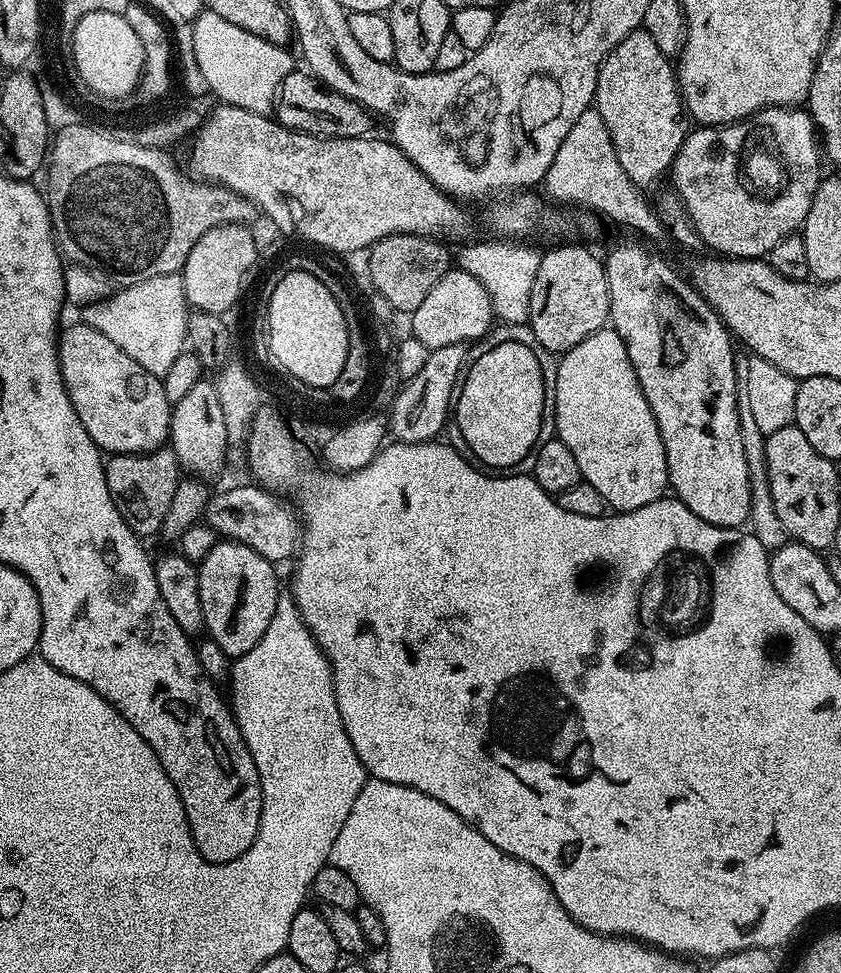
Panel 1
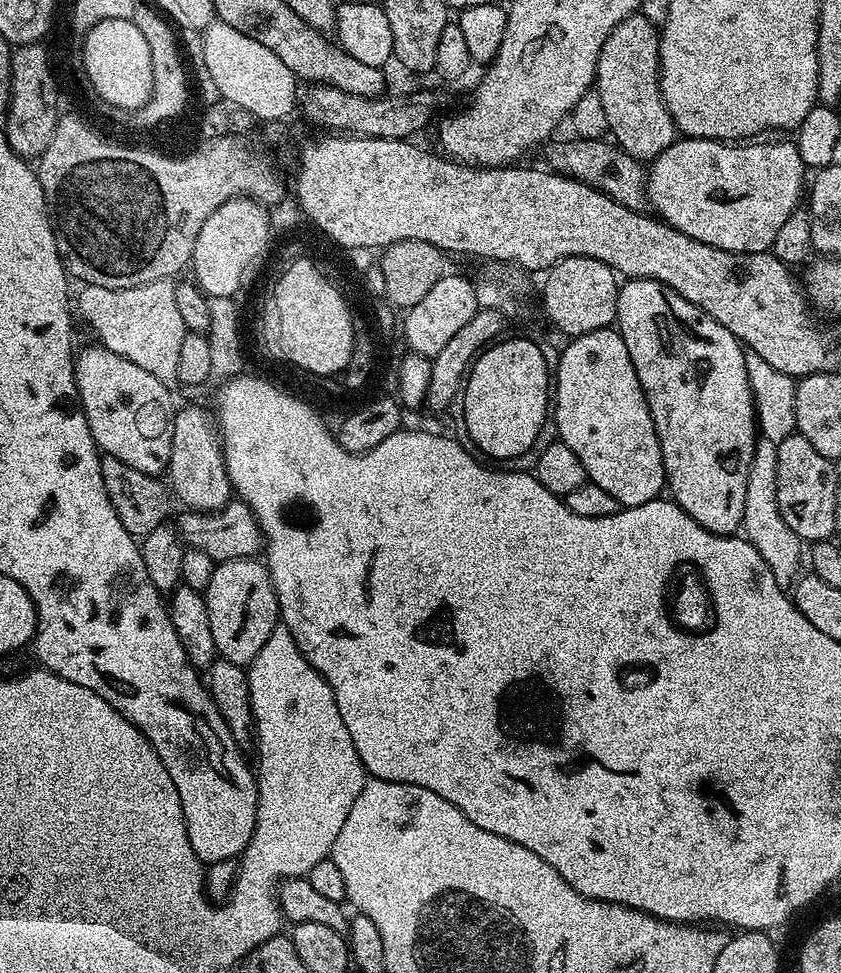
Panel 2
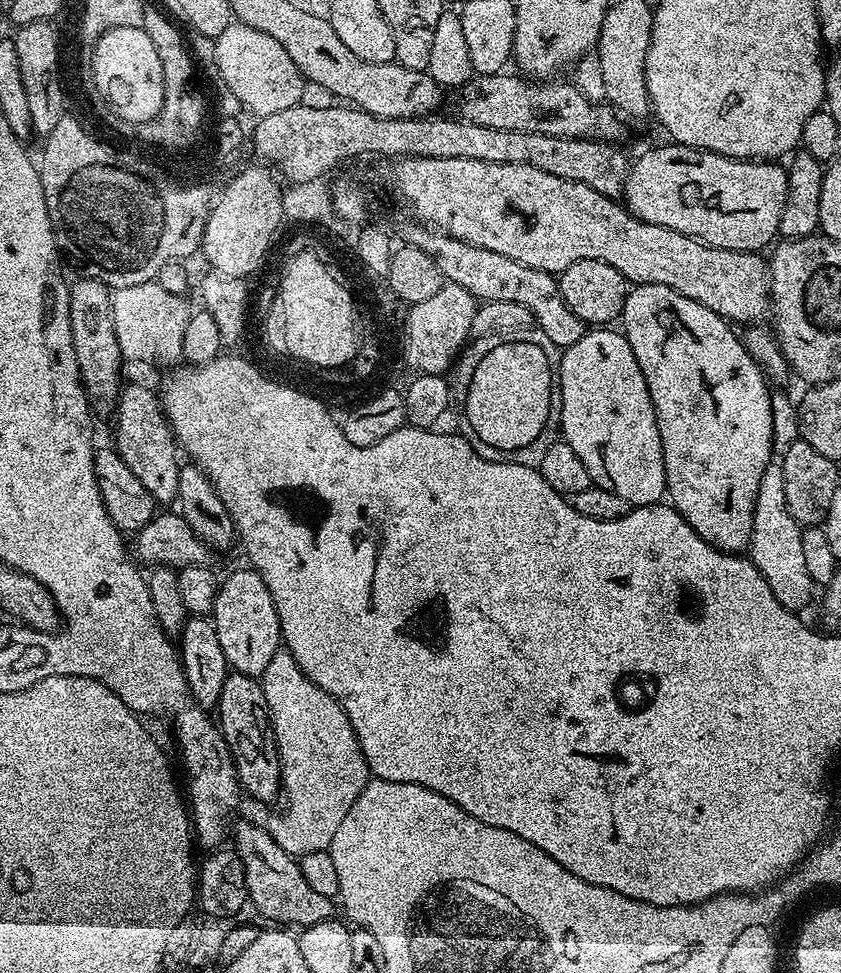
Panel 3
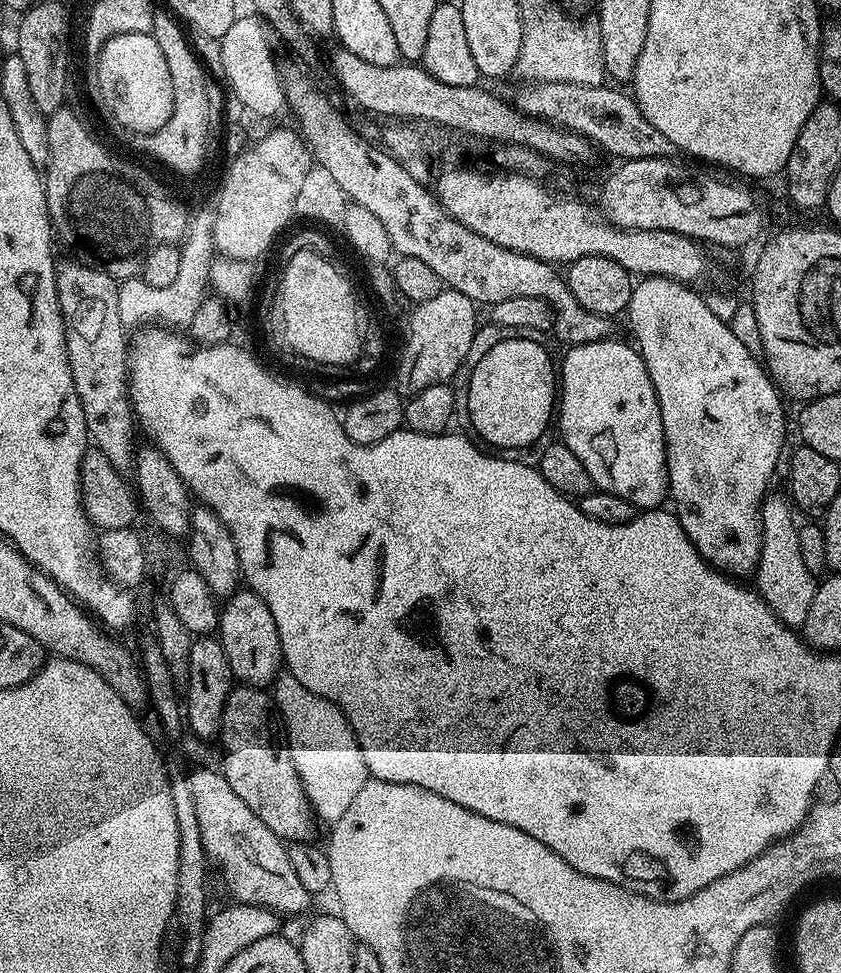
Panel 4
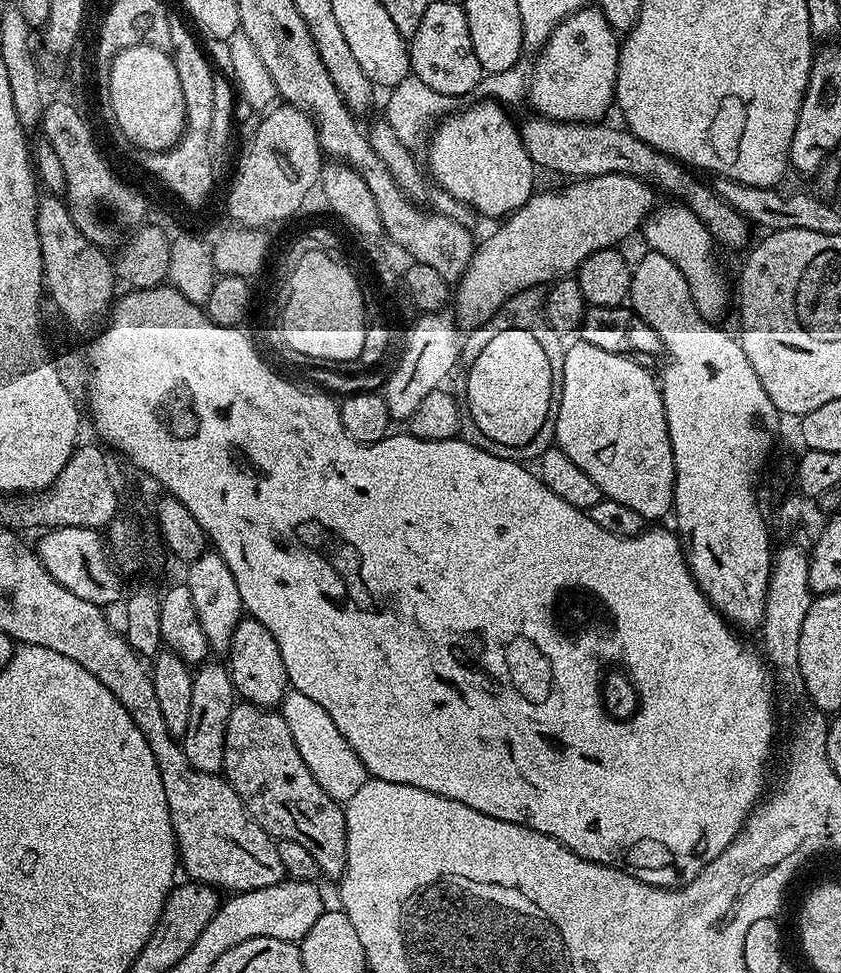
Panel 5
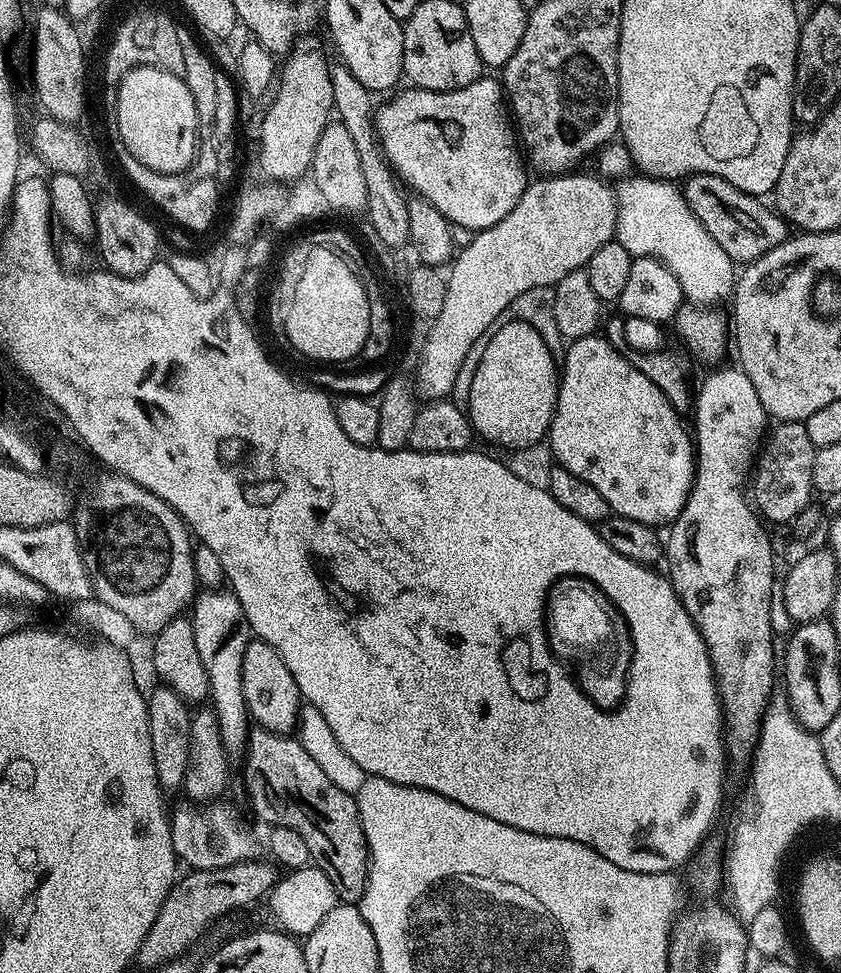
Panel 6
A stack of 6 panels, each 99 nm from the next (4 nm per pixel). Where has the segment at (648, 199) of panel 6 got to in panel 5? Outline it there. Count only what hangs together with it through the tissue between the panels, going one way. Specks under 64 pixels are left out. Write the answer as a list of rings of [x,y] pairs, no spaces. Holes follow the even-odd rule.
[[[683,206],[676,208],[660,208],[649,215],[642,225],[642,237],[653,252],[662,254],[682,270],[686,282],[690,286],[690,294],[694,298],[694,306],[698,314],[709,324],[719,325],[720,319],[728,312],[728,284],[712,257],[714,241],[706,226],[693,212]]]

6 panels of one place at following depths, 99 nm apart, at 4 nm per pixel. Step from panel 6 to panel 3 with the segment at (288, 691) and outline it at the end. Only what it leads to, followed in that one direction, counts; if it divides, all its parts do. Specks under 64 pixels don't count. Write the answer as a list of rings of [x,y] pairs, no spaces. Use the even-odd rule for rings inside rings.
[[[243,567],[219,581],[210,619],[218,630],[218,643],[222,645],[222,654],[226,654],[229,669],[260,678],[270,664],[270,658],[281,651],[280,623],[266,582],[262,582],[251,567]]]

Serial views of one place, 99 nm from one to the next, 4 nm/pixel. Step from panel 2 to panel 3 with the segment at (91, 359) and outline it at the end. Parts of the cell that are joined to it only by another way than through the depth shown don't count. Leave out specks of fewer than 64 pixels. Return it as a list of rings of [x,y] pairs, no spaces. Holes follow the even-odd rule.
[[[132,384],[129,388],[121,387],[116,404],[116,441],[114,447],[117,454],[134,470],[134,475],[146,486],[152,497],[158,502],[175,501],[178,494],[178,474],[182,467],[176,461],[178,445],[173,437],[168,417],[164,415],[164,406],[159,395],[156,396],[148,388],[140,384]]]

